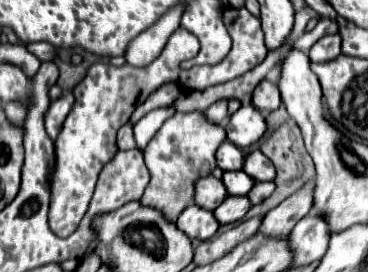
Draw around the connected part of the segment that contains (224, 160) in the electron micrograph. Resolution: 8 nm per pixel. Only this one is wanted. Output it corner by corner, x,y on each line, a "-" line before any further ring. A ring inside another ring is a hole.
222,142
222,146
216,152
216,164
222,170
242,170
244,154
240,148
236,148
232,142

